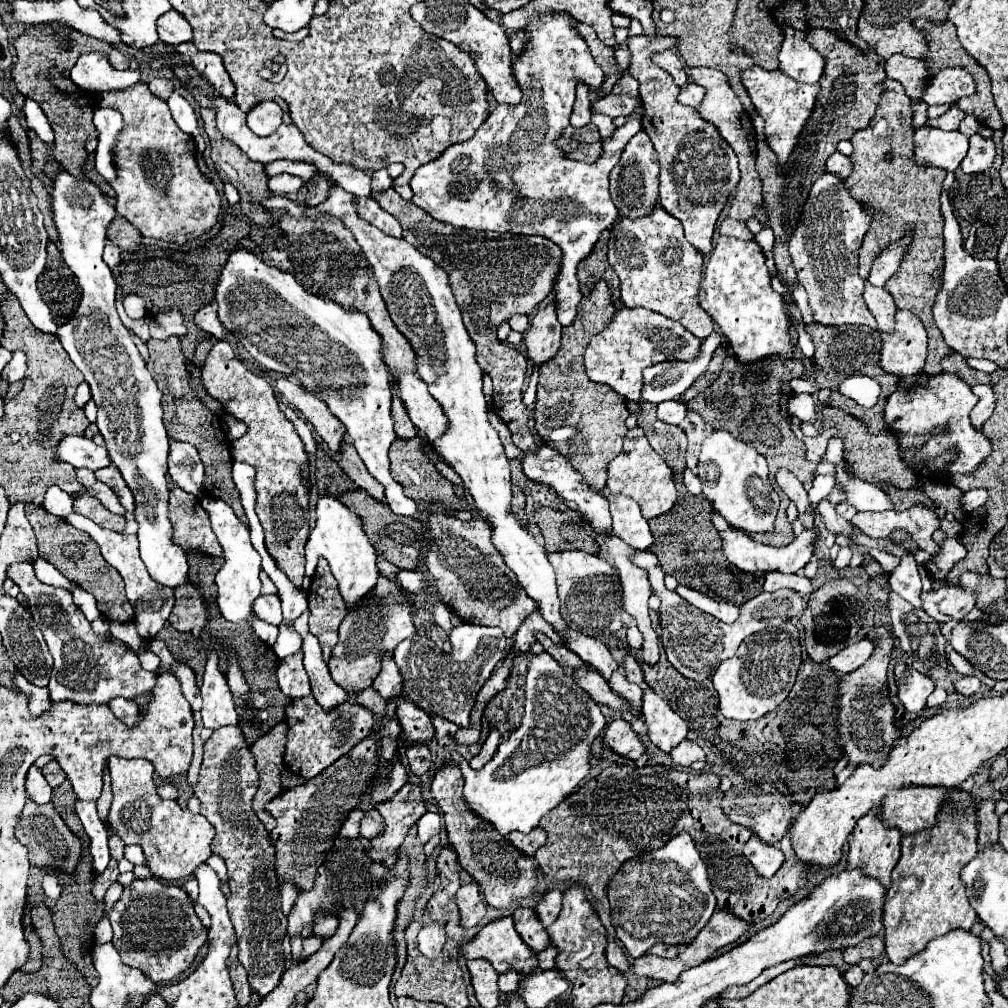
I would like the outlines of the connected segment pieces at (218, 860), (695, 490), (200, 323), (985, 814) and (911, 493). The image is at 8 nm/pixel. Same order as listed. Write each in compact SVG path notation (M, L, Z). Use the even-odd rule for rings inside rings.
M213 853L213 855L207 859L207 865L219 875L219 879L221 879L223 883L229 881L229 879L227 879L229 875L227 875L227 869L225 869L225 861L223 861L223 857L217 857L217 855Z
M685 469L683 471L683 481L685 481L685 487L694 495L702 493L702 483L691 469Z
M207 303L195 313L195 325L207 333L211 333L215 339L223 339L225 327L221 325L217 317L217 303Z
M985 799L977 807L977 829L979 847L985 847L989 843L995 843L999 837L999 817L995 815L995 807L991 799Z
M883 483L881 489L889 495L889 499L893 501L893 509L903 511L915 503L927 503L929 507L935 507L933 501L929 501L929 497L925 497L925 493L921 493L921 489L897 489L893 483Z

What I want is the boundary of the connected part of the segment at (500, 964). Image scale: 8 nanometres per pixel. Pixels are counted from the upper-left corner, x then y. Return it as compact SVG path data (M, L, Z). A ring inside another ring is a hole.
M501 917L487 923L473 941L463 945L467 959L487 959L495 971L505 973L517 969L517 973L531 975L537 971L537 955L525 945L513 925L513 917Z

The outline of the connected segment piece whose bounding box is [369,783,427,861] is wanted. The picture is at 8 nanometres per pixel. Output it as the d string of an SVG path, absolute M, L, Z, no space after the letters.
M405 783L397 791L393 801L383 801L377 805L377 811L381 813L387 829L383 835L371 841L373 851L369 853L369 857L373 861L385 861L389 855L397 851L409 827L427 811L423 795L425 795L425 789L421 785Z

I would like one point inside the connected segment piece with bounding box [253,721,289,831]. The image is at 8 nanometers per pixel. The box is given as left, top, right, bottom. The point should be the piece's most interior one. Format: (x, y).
(269, 751)

